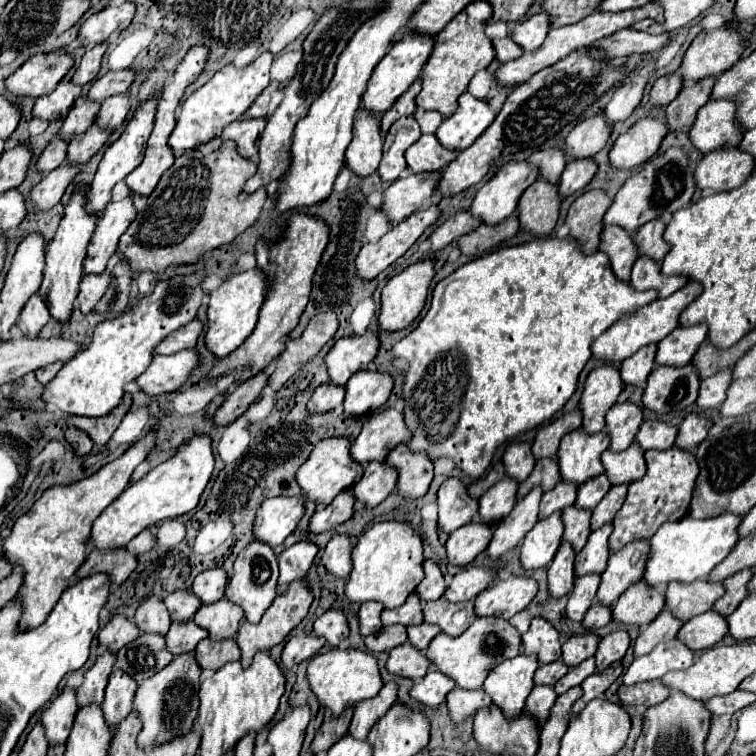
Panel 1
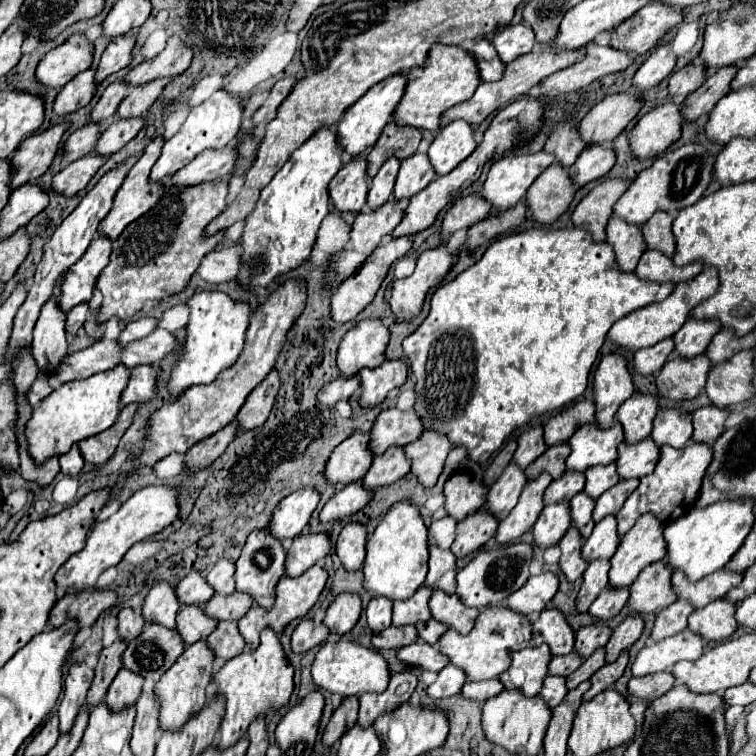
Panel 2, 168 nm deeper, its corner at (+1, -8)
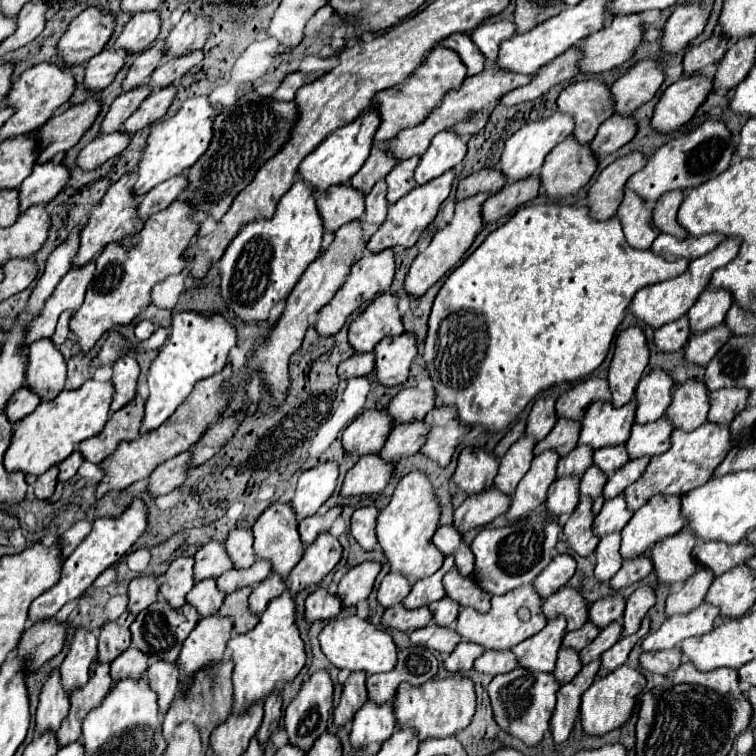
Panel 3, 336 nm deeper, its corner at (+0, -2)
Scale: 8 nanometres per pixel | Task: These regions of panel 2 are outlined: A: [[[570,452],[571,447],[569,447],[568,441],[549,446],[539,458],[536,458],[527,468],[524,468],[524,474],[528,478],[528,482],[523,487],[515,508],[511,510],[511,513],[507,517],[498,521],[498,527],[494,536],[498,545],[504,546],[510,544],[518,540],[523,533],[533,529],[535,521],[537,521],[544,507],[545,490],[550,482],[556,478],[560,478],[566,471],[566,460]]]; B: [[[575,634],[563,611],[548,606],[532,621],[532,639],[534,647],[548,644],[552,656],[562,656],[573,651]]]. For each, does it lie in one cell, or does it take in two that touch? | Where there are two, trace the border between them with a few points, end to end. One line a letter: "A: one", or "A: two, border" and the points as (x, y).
A: two, border (553, 479), (543, 470), (528, 480)
B: one

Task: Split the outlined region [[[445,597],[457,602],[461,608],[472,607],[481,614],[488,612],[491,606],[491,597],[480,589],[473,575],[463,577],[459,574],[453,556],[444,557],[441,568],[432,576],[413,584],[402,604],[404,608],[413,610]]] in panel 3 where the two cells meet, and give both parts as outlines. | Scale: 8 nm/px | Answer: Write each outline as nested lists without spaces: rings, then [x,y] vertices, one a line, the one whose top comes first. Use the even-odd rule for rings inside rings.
[[[453,556],[444,557],[442,566],[436,573],[412,585],[408,596],[402,601],[404,608],[413,610],[445,598],[443,578],[452,568],[455,568]]]
[[[455,568],[443,578],[445,597],[457,602],[461,608],[472,607],[477,613],[485,614],[490,610],[491,597],[480,589],[473,575],[463,577]]]

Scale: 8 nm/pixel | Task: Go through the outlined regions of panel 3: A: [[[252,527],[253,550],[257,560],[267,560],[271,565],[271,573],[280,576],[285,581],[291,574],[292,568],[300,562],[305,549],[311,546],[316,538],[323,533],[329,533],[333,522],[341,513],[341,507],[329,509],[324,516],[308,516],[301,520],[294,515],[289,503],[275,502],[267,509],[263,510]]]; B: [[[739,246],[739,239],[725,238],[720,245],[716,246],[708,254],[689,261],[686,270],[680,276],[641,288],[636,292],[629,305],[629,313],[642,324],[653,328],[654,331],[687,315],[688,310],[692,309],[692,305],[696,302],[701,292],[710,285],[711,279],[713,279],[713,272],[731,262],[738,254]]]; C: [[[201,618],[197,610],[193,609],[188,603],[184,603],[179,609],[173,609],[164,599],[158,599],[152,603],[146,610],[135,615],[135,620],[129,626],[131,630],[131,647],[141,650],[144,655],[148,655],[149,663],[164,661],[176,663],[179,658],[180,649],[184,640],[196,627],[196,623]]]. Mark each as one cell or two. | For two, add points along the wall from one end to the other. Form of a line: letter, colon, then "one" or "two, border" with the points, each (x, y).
A: two, border (300, 520), (297, 523), (297, 531), (304, 549)
B: one
C: one

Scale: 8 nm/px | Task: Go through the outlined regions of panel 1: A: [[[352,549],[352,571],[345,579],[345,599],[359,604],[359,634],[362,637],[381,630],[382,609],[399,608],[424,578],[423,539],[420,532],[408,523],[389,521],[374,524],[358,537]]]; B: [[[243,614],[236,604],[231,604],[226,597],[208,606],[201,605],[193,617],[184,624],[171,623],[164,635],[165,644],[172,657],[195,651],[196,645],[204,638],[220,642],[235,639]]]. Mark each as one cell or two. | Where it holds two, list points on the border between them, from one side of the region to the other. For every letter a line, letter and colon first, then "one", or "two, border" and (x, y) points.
A: two, border (359, 605), (364, 601), (373, 600), (379, 602), (384, 608)
B: two, border (193, 620), (197, 626), (207, 632), (208, 636)

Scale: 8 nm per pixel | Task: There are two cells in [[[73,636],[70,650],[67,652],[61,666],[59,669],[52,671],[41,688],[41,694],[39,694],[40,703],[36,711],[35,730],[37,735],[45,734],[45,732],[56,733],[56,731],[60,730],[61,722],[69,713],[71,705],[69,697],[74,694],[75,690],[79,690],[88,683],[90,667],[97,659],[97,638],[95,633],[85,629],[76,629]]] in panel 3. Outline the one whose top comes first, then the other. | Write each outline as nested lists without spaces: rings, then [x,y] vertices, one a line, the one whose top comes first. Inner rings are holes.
[[[76,629],[70,650],[58,669],[62,687],[68,697],[88,683],[90,667],[97,659],[95,633]]]
[[[58,669],[52,671],[41,689],[40,703],[36,711],[36,733],[37,735],[45,732],[56,733],[60,730],[64,717],[68,716],[71,705],[68,694],[62,687]]]

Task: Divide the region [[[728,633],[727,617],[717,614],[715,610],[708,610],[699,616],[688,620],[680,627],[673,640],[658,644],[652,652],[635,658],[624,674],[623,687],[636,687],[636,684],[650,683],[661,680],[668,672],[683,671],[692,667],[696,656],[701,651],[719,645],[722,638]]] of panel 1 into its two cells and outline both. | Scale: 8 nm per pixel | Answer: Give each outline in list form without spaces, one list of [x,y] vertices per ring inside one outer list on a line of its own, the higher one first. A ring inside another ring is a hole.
[[[710,609],[683,623],[675,638],[698,655],[703,650],[719,645],[727,633],[727,617]]]
[[[675,637],[658,644],[652,652],[635,658],[624,674],[623,687],[661,680],[668,672],[683,671],[692,667],[697,654]]]

